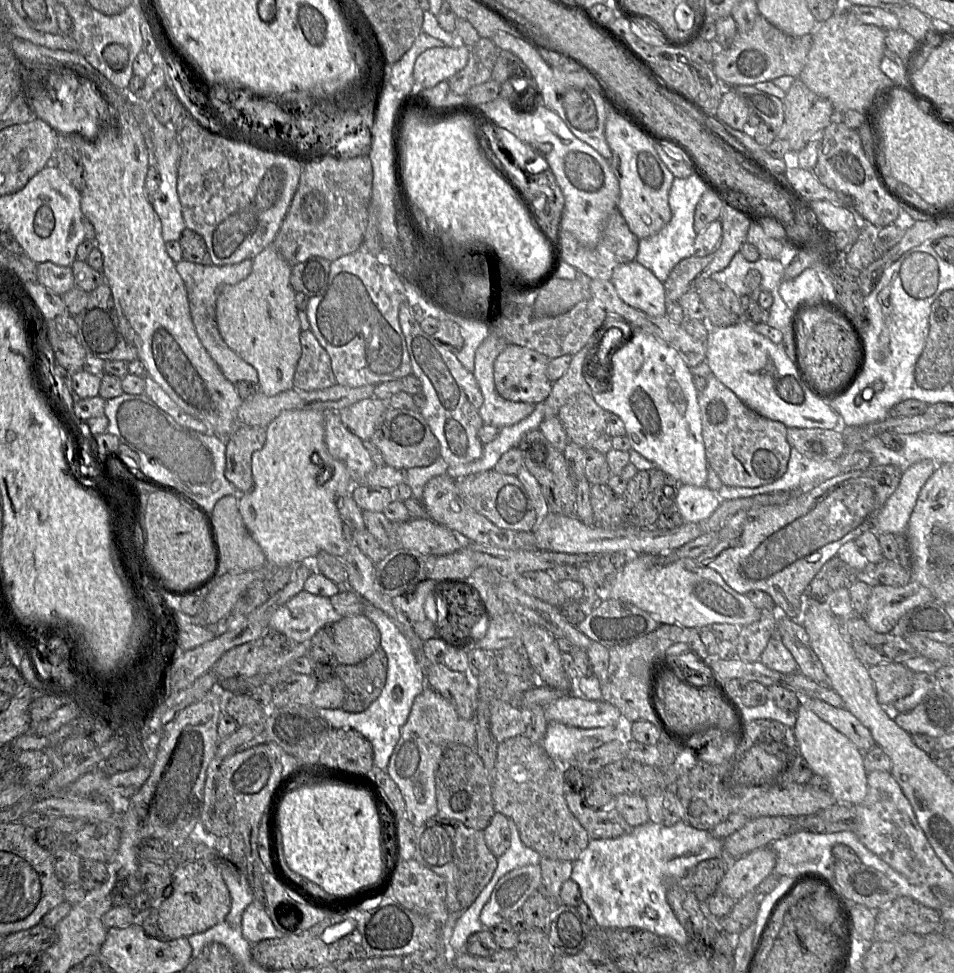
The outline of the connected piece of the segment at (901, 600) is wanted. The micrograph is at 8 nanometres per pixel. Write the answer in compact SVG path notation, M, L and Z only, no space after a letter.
M914 579L904 586L871 583L864 619L877 633L890 633L908 611L934 600L932 592Z

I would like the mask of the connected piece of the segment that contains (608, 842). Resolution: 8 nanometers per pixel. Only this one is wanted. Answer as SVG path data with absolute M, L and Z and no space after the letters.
M648 821L614 839L590 840L586 849L573 862L571 879L580 887L582 900L592 912L598 927L636 927L686 945L689 935L666 899L667 882L678 879L686 870L695 868L703 860L723 857L723 839L714 837L709 831L698 830L684 821L672 826Z

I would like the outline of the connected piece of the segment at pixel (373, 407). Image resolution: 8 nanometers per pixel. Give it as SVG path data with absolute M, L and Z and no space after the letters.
M370 397L339 412L342 423L362 441L370 441L380 416L388 409L387 401Z

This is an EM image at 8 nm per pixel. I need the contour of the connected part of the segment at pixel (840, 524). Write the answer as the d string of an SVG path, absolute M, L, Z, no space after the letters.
M872 464L865 469L858 469L848 473L840 473L839 475L828 479L808 491L803 491L797 494L784 504L775 504L762 507L752 507L749 510L741 510L735 515L729 517L719 530L719 544L713 549L705 551L699 555L695 561L700 567L708 567L718 572L728 586L740 594L746 594L751 590L761 590L769 594L775 605L780 607L786 616L790 619L798 616L799 612L805 611L806 608L806 590L813 580L815 575L819 572L821 567L832 557L837 556L840 547L848 541L854 541L863 532L874 529L876 519L882 510L887 499L896 490L899 485L902 472L898 467L890 464L880 465Z

